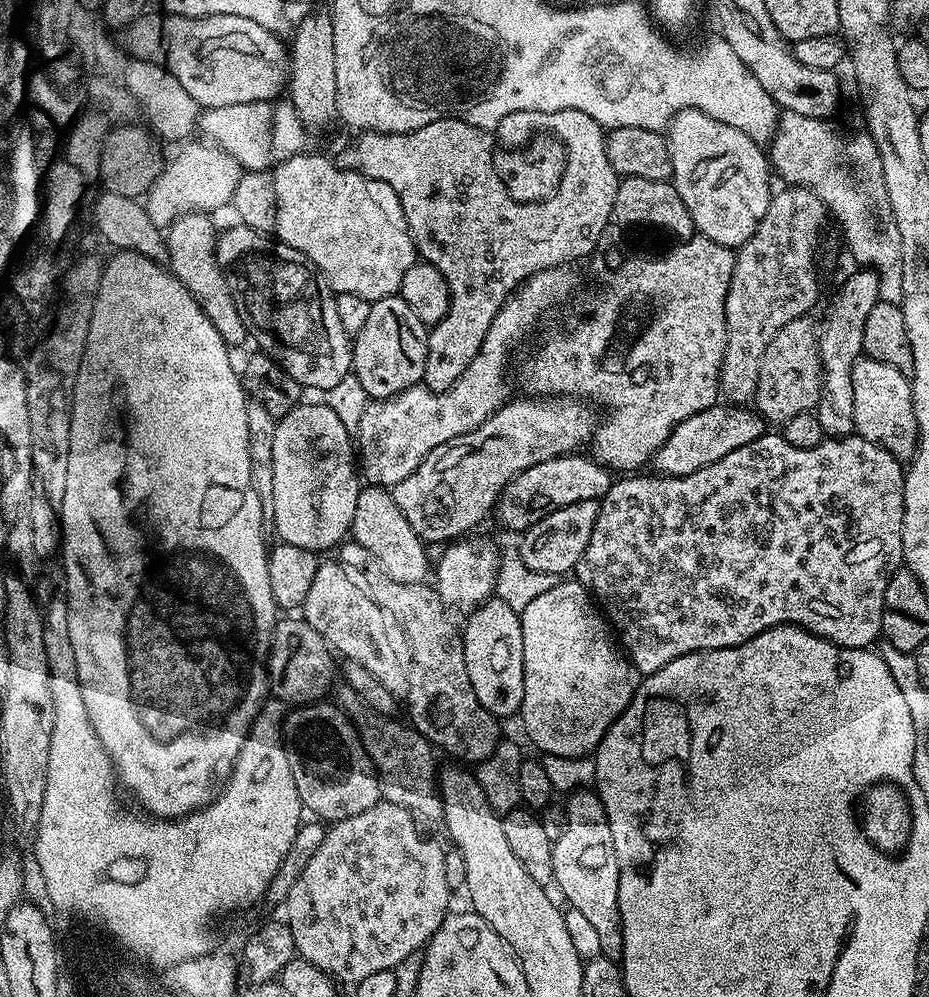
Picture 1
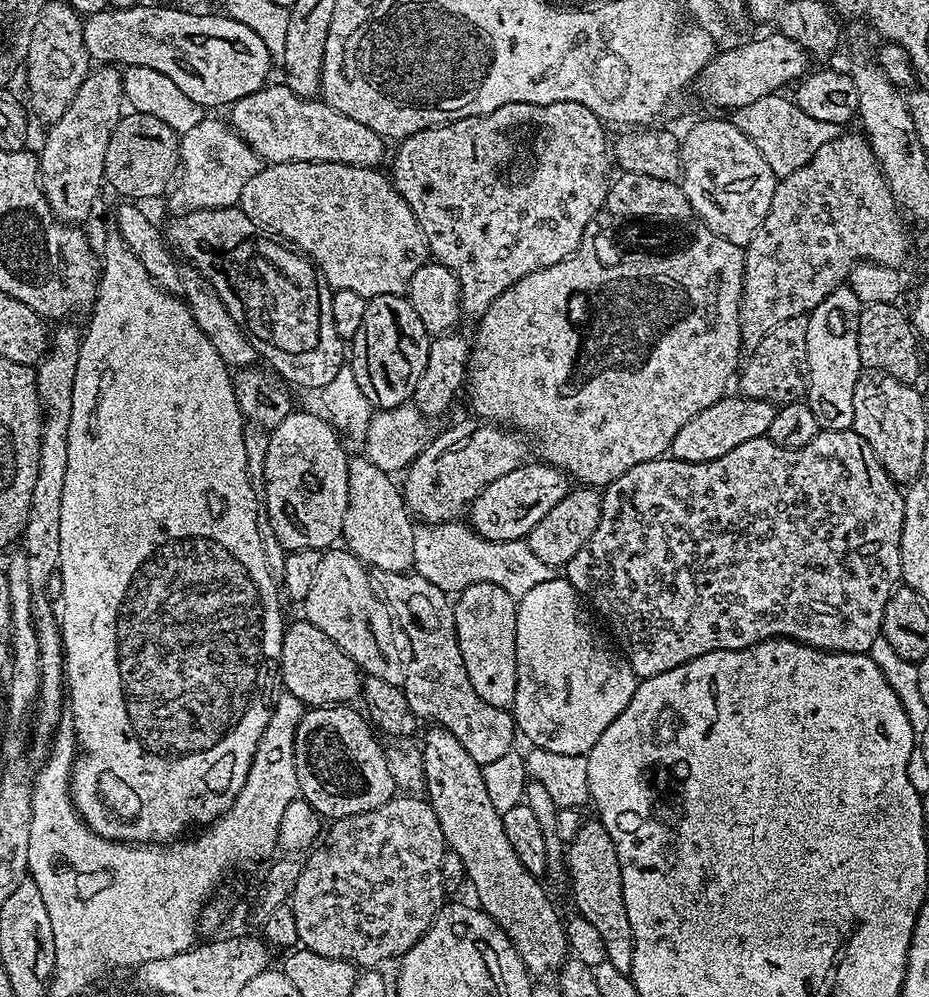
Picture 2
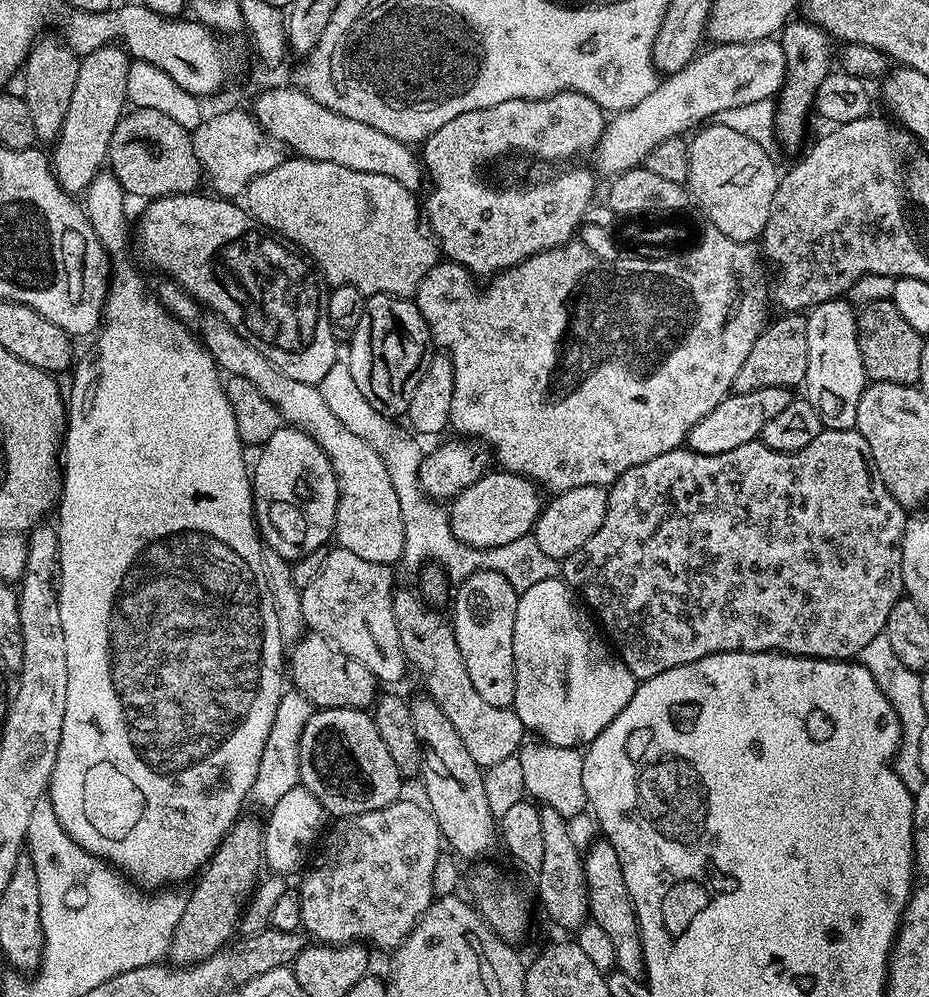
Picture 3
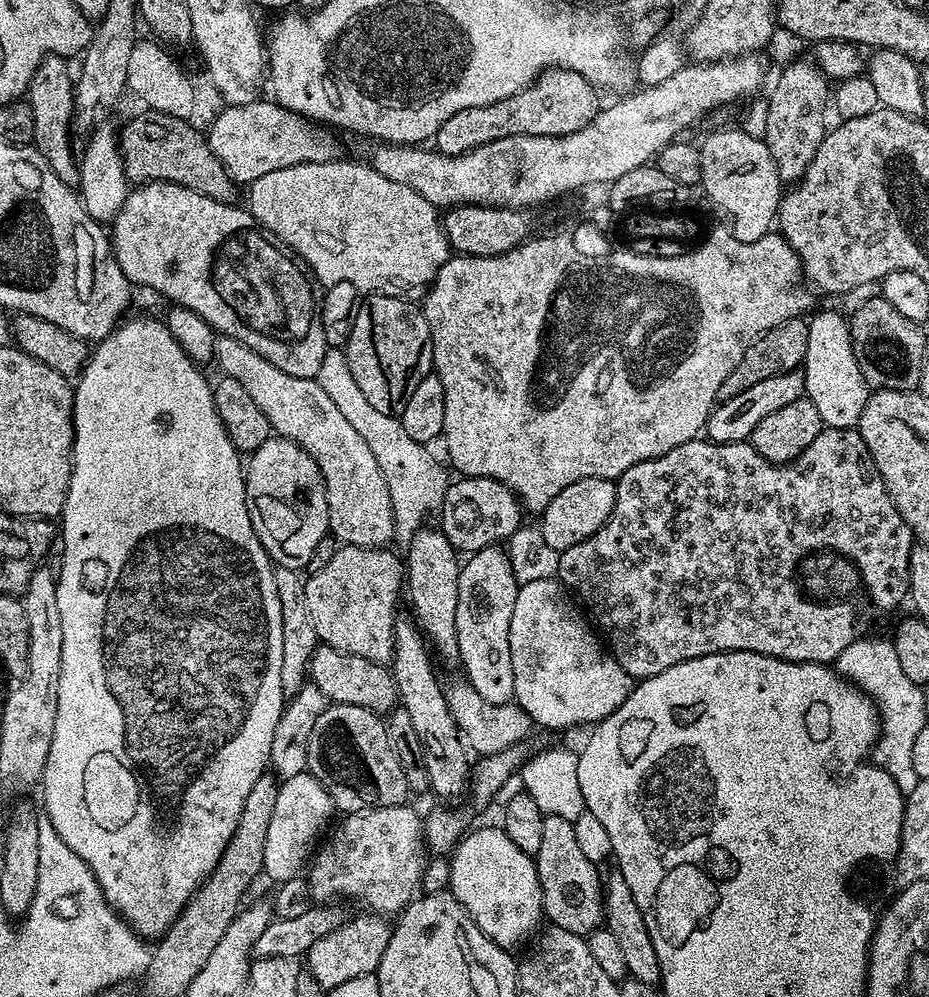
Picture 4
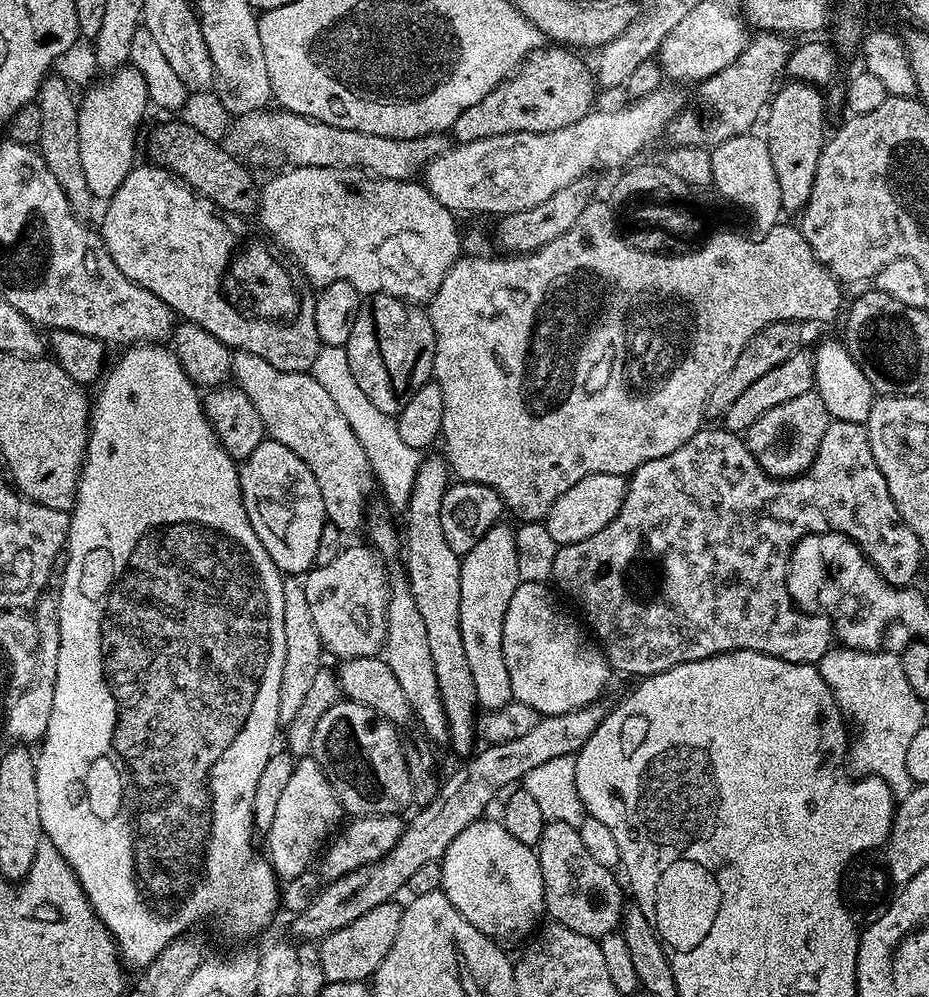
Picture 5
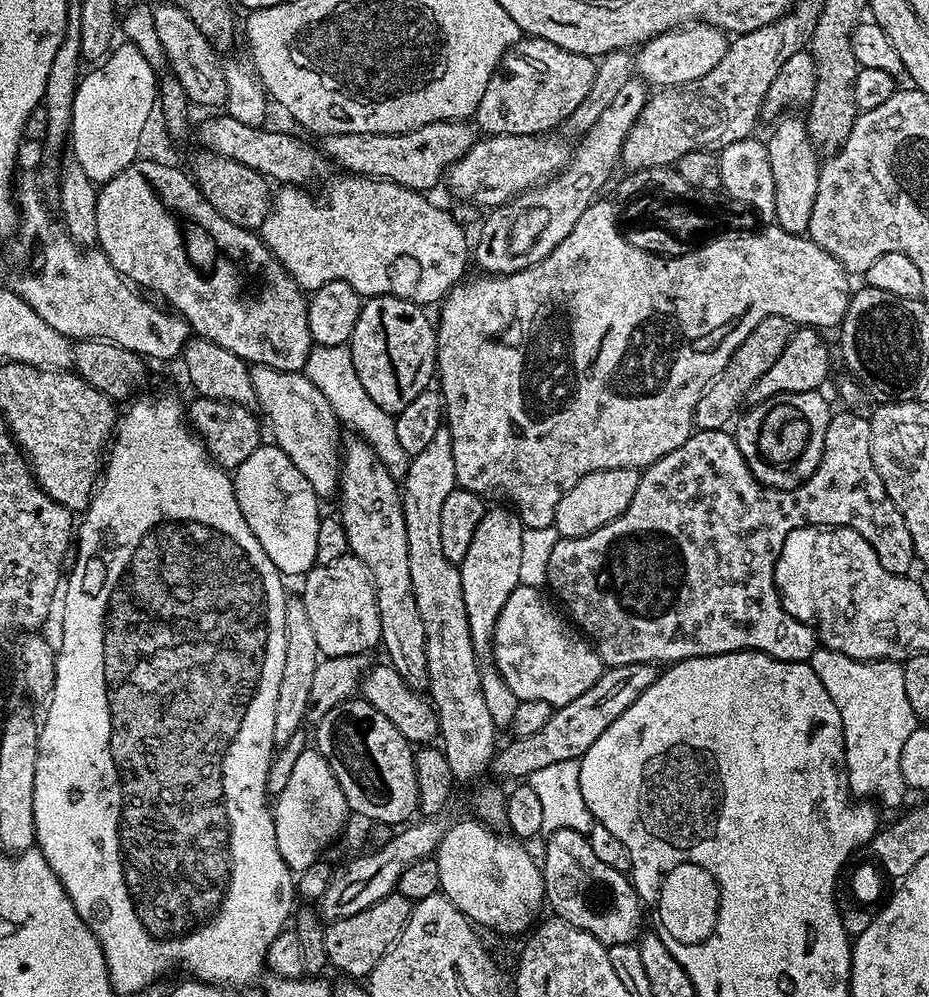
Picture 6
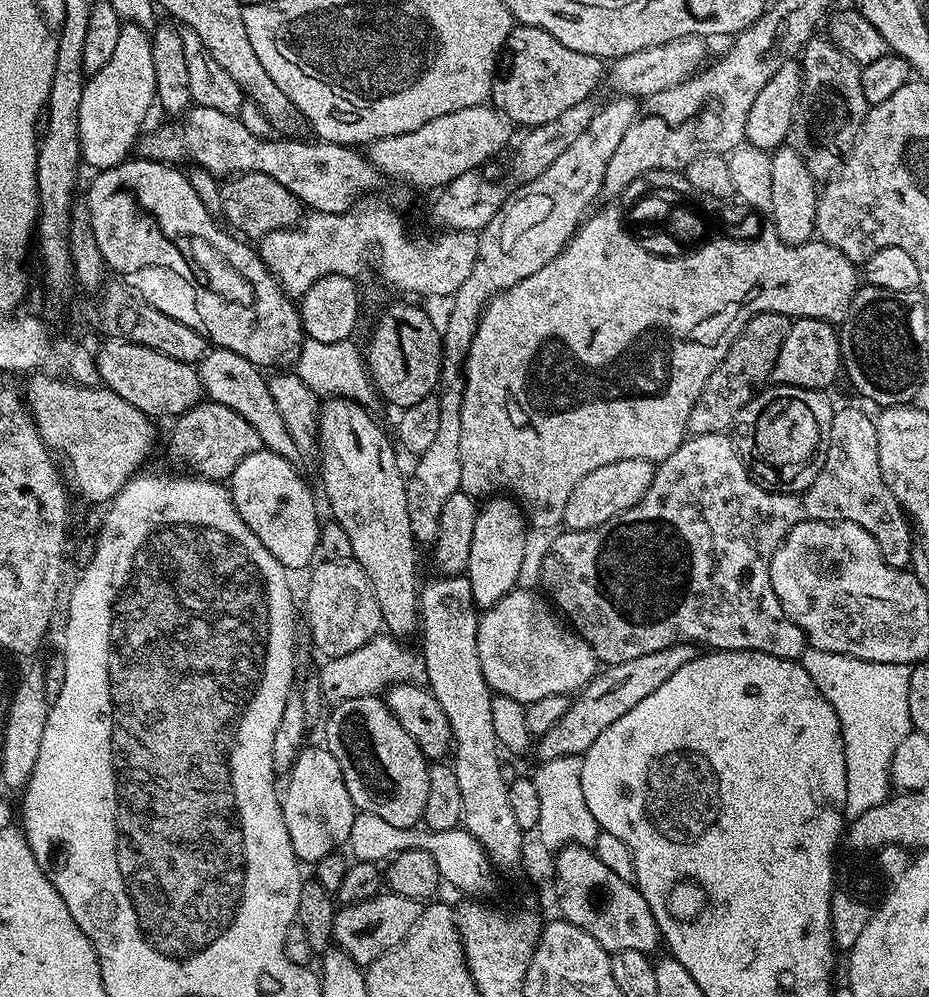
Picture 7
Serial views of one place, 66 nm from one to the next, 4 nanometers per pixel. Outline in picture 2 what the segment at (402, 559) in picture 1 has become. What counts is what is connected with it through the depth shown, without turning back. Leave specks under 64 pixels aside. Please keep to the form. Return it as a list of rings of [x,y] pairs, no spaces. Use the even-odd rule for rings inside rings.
[[[363,454],[353,455],[348,462],[348,509],[346,510],[346,518],[344,519],[344,530],[342,533],[343,543],[346,545],[348,551],[354,553],[361,564],[367,566],[369,569],[377,568],[378,570],[386,570],[387,572],[407,572],[412,568],[412,559],[414,558],[414,534],[416,533],[417,525],[414,523],[414,517],[408,511],[408,506],[404,502],[404,493],[401,485],[396,484],[391,475],[382,470],[378,470],[378,466],[374,466],[374,462],[370,462],[368,457]]]

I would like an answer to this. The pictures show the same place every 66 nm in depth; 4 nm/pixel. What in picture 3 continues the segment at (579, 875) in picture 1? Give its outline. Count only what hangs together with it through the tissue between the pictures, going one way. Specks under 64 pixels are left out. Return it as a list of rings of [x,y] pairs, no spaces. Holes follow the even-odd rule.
[[[598,838],[587,852],[583,853],[582,863],[588,887],[588,914],[591,923],[602,926],[604,933],[610,934],[610,942],[614,942],[614,958],[618,971],[630,974],[630,978],[644,980],[644,955],[638,918],[634,902],[626,890],[626,878],[622,878],[622,862],[618,862],[614,846],[610,846],[608,840]]]

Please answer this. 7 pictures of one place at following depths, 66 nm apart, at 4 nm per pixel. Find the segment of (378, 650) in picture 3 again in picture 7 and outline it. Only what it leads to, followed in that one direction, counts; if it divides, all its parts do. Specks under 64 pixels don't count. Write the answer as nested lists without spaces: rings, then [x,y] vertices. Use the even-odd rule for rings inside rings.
[[[353,559],[346,562],[326,560],[317,563],[308,574],[304,612],[308,615],[308,632],[312,635],[312,644],[321,652],[321,657],[351,654],[353,650],[358,650],[358,646],[366,646],[370,638],[378,635],[382,628],[378,602],[360,564]]]

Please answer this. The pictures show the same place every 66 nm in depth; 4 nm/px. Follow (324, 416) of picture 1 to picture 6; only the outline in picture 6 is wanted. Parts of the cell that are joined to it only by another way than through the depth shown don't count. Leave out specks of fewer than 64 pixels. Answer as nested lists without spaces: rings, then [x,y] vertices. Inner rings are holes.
[[[264,442],[246,462],[236,467],[232,485],[238,498],[238,510],[242,510],[246,526],[250,526],[250,534],[258,538],[262,550],[266,550],[281,576],[300,578],[308,573],[316,564],[318,554],[322,500],[316,495],[314,486],[306,482],[302,470],[298,470],[275,443]]]

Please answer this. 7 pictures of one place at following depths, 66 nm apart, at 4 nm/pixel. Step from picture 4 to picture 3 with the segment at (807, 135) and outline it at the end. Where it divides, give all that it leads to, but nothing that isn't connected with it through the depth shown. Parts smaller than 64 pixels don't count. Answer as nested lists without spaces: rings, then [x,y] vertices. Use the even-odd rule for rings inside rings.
[[[807,18],[796,19],[789,19],[778,36],[780,43],[784,46],[788,66],[788,73],[784,76],[784,85],[780,87],[780,91],[774,100],[776,103],[776,138],[780,148],[796,148],[803,142],[804,131],[808,128],[808,115],[813,115],[814,112],[818,86],[834,68],[834,48],[832,52],[834,44],[828,33],[822,31],[817,24],[811,24]]]

